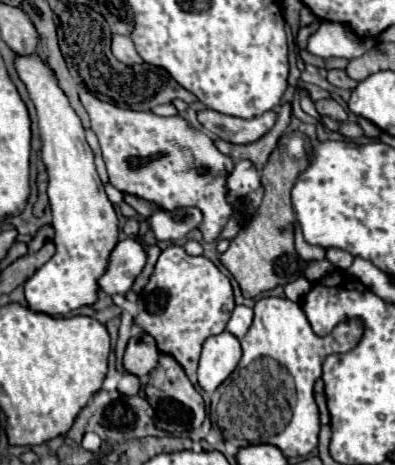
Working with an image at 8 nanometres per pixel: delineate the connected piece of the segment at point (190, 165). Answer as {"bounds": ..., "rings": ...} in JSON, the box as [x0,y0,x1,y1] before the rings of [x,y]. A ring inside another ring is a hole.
{"bounds":[80,90,234,242],"rings":[[[86,90],[80,92],[80,100],[90,116],[92,130],[98,136],[110,184],[120,192],[156,202],[164,210],[176,210],[182,206],[200,208],[204,214],[200,230],[208,242],[214,242],[234,210],[234,206],[224,200],[226,176],[232,172],[234,162],[214,146],[214,140],[206,132],[192,128],[180,116],[162,118],[152,112],[124,110],[100,102]],[[158,152],[164,156],[138,170],[128,170],[128,156],[152,156]]]}

